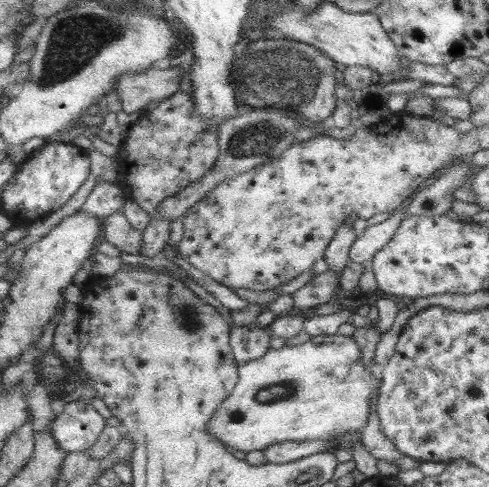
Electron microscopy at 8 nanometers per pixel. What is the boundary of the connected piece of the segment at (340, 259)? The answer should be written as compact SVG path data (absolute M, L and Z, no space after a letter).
M347 221L340 223L323 256L329 266L329 270L342 272L350 263L349 250L356 237L353 225L348 225Z

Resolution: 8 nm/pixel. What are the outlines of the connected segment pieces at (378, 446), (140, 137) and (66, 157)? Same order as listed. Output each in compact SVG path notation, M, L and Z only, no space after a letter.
M376 406L370 408L370 414L366 424L358 430L360 433L360 441L366 447L366 450L377 460L384 460L394 463L399 471L418 469L420 462L408 458L402 454L395 446L386 438L386 435L380 428L378 417L376 416Z
M190 91L177 92L161 101L154 110L141 112L138 121L125 132L124 145L119 151L120 184L118 186L126 190L130 199L135 200L152 218L143 232L145 245L141 250L141 256L154 258L154 256L162 255L165 252L166 246L170 242L170 236L172 236L172 221L174 220L166 218L159 210L168 198L177 195L186 187L196 184L198 178L205 176L216 164L220 154L219 136L219 126L214 122L209 122L209 118L202 118L201 114L197 113L197 99Z
M44 141L32 155L27 155L17 181L6 188L1 207L14 226L26 224L31 228L34 221L46 219L64 208L87 183L92 172L92 160L88 153L74 143Z

